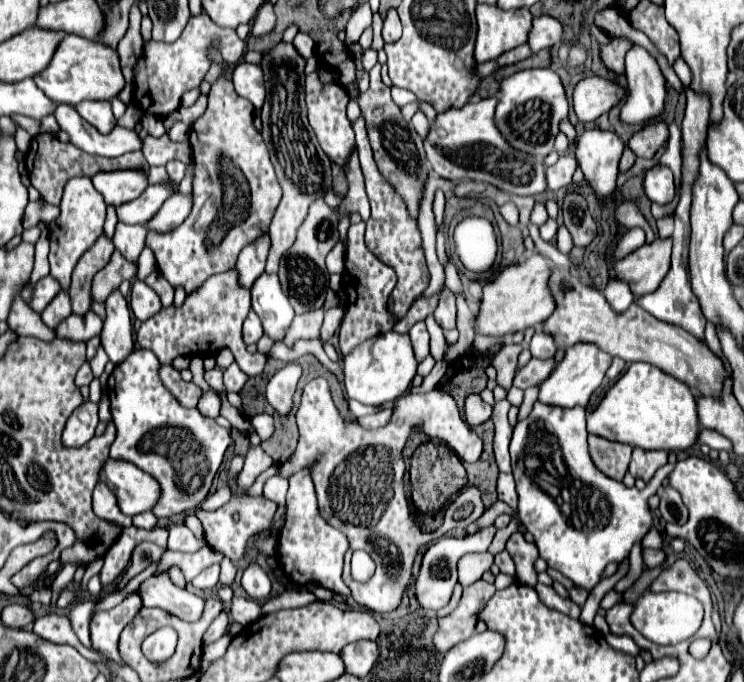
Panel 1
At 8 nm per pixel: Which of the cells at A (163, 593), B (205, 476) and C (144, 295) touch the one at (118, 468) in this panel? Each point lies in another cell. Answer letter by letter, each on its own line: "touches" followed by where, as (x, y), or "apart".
A: apart
B: touches (143, 471)
C: apart

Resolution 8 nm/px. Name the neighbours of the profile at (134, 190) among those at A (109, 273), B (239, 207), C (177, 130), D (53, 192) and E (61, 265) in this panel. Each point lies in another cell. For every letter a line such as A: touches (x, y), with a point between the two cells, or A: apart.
A: apart
B: apart
C: apart
D: touches (116, 169)
E: touches (98, 192)

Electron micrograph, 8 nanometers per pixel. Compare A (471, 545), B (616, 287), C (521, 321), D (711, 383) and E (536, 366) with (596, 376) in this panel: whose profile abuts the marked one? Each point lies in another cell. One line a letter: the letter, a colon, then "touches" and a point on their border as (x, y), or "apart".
A: apart
B: apart
C: apart
D: touches (591, 343)
E: touches (547, 377)

